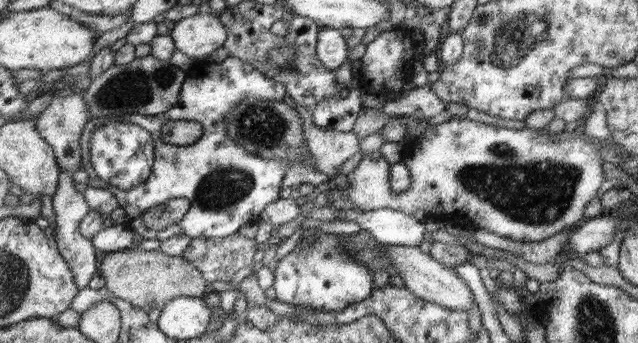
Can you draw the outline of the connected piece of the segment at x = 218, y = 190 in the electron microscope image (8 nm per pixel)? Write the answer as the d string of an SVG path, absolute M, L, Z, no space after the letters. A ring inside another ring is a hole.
M227 57L218 64L218 78L206 74L204 78L192 78L188 75L183 82L178 102L168 111L157 115L131 114L109 117L90 117L84 125L80 137L81 169L88 173L88 187L105 188L116 197L119 206L126 211L126 226L138 233L142 240L164 242L170 238L185 235L190 239L227 238L238 233L246 223L262 219L264 210L276 200L280 200L282 178L287 174L289 166L285 160L262 158L253 152L236 146L234 140L226 136L224 115L231 111L238 101L259 98L265 101L284 101L286 97L284 85L268 78L263 71L250 63L236 57ZM169 120L187 120L200 122L204 126L204 134L191 145L174 146L164 142L161 128ZM108 121L126 121L142 126L151 132L155 144L155 161L146 182L131 190L108 187L94 172L89 159L89 140L94 129ZM174 198L186 198L190 202L188 213L182 221L156 233L150 231L142 221L142 214L154 206L166 204Z

